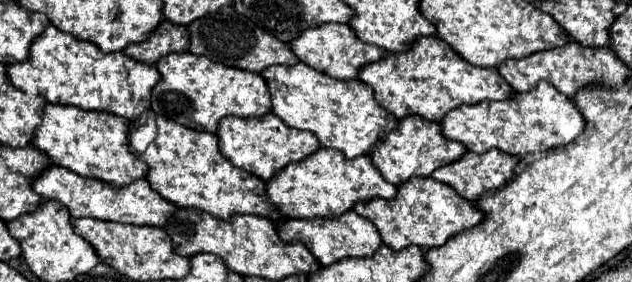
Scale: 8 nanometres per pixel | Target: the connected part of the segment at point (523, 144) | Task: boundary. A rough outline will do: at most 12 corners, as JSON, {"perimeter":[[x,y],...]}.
{"perimeter":[[548,81],[452,109],[442,135],[468,151],[568,145],[586,121]]}

